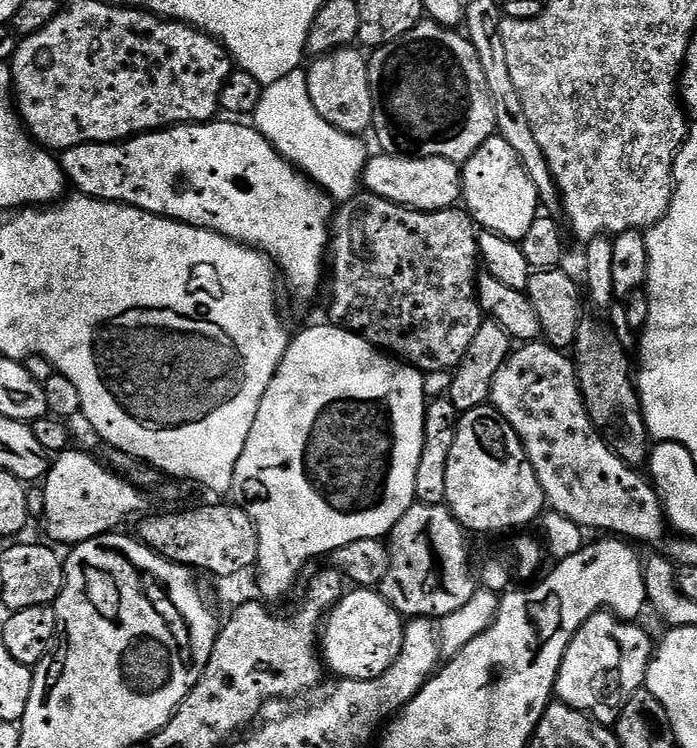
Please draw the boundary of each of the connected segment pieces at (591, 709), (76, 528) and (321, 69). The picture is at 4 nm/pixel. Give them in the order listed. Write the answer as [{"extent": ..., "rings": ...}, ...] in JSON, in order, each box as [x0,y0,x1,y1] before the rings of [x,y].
[{"extent":[555,610,654,725],"rings":[[[607,610],[595,612],[574,634],[566,654],[562,658],[562,666],[556,679],[555,699],[561,704],[570,706],[579,712],[585,712],[600,724],[615,725],[621,711],[629,700],[637,695],[636,691],[644,688],[644,675],[652,660],[654,636],[636,622],[619,620]]]},{"extent":[42,450,145,546],"rings":[[[75,450],[59,453],[55,457],[42,484],[44,489],[42,523],[48,531],[49,541],[57,540],[52,542],[57,545],[75,546],[95,536],[111,533],[119,529],[116,527],[123,520],[136,515],[139,517],[145,511],[143,510],[145,493],[107,463],[104,464],[99,464],[94,457]]]},{"extent":[307,47,374,134],"rings":[[[359,47],[339,48],[326,55],[313,59],[307,65],[308,93],[310,102],[314,102],[314,110],[343,132],[364,134],[372,128],[374,114],[374,98],[370,90],[370,74],[368,73],[369,57]]]}]

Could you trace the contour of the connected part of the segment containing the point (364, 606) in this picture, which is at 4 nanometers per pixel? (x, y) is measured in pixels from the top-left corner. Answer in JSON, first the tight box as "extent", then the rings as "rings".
{"extent":[322,587,405,680],"rings":[[[357,587],[355,590],[345,591],[336,603],[335,608],[328,613],[326,623],[322,628],[322,659],[329,669],[337,673],[337,677],[346,680],[369,680],[382,675],[398,658],[404,645],[405,621],[399,612],[380,595],[379,591],[371,588]]]}

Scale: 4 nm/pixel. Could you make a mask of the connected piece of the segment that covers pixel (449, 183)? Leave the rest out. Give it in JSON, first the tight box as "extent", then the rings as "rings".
{"extent":[362,154,464,212],"rings":[[[376,154],[364,168],[362,184],[375,196],[386,198],[405,208],[416,208],[420,212],[440,212],[444,208],[459,205],[464,190],[462,168],[457,161],[429,156],[390,156]]]}

